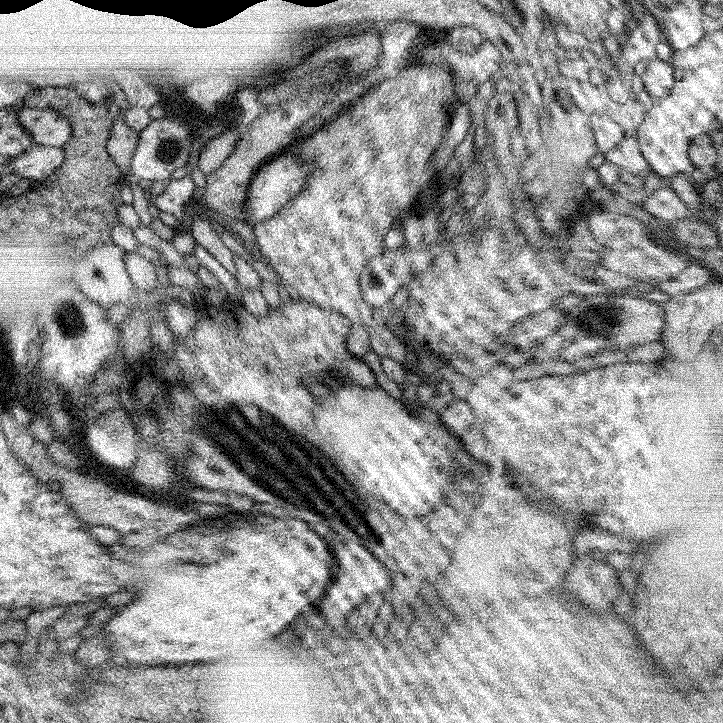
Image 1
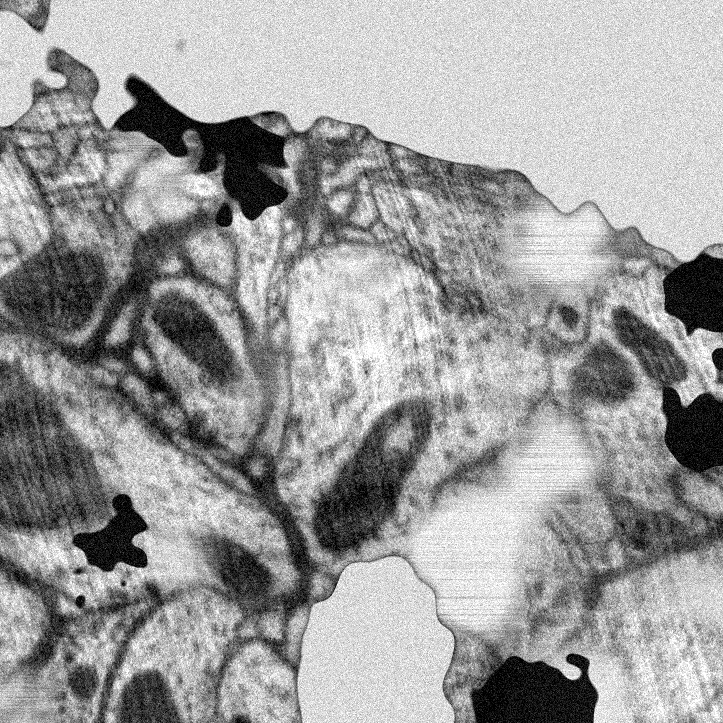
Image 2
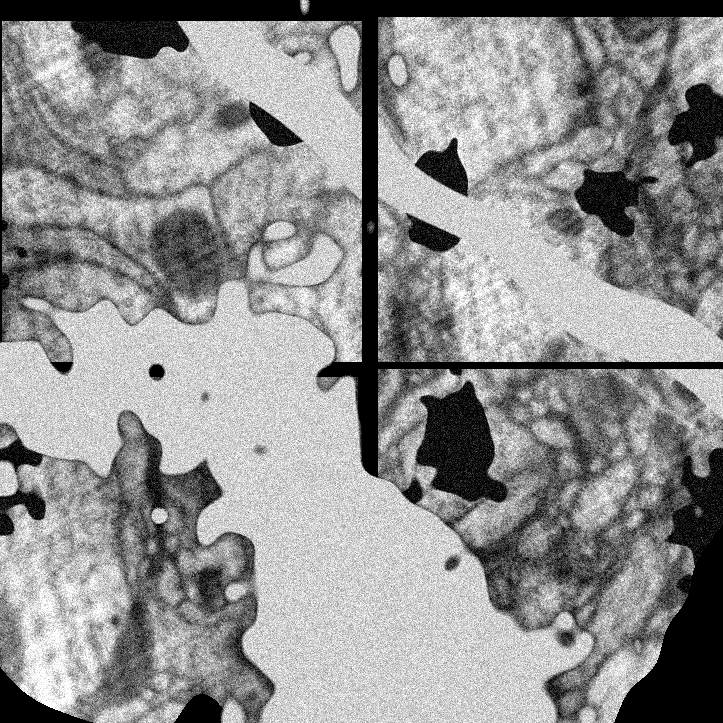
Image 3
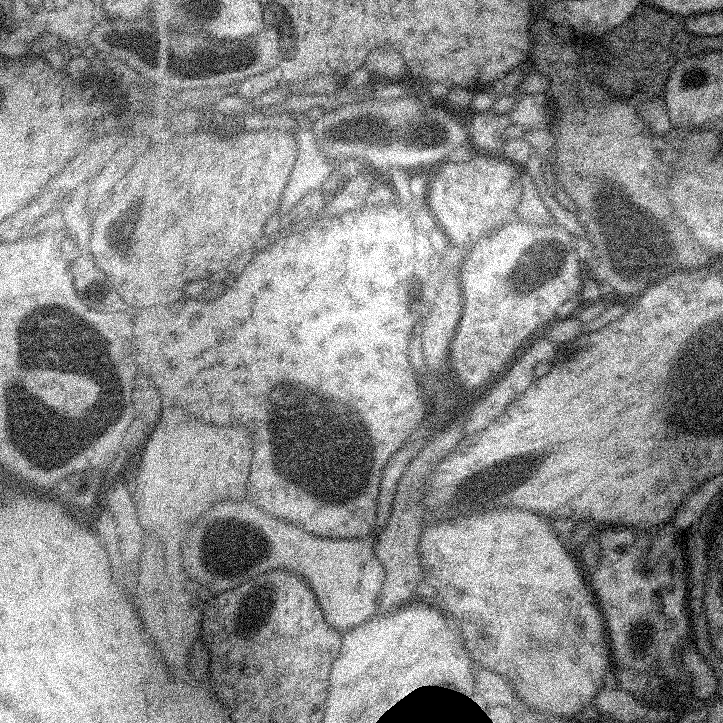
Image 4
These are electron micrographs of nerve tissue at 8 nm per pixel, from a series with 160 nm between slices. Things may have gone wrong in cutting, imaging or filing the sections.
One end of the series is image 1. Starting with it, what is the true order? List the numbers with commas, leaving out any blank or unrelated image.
1, 3, 4, 2

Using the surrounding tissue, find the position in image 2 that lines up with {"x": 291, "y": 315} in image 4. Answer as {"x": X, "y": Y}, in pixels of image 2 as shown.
{"x": 399, "y": 340}

